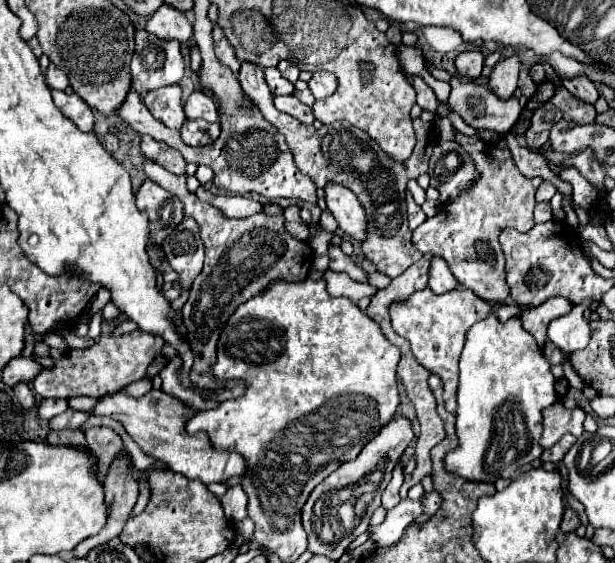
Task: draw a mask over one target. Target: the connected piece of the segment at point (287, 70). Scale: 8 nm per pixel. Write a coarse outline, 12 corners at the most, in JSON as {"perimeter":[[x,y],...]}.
{"perimeter":[[282,60],[276,68],[290,82],[298,80],[298,70],[290,62]]}

